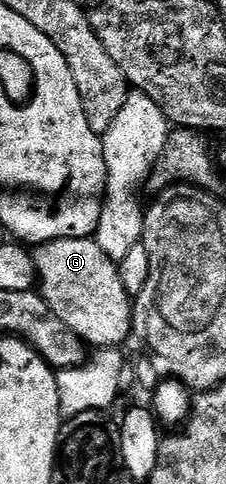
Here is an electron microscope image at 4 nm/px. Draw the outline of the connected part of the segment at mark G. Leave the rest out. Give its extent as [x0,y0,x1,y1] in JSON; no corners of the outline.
[32,237,133,347]

